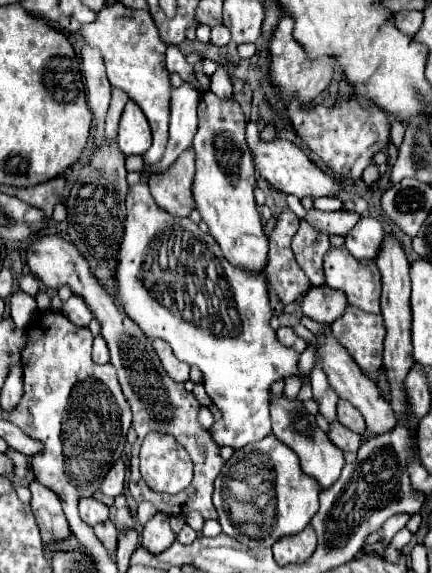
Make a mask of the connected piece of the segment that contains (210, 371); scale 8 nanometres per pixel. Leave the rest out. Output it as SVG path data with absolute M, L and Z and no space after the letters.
M183 82L183 86L173 88L171 92L171 124L169 124L169 144L155 164L143 164L141 180L135 186L129 186L127 194L127 218L125 218L125 230L123 240L119 244L117 252L117 266L113 270L115 278L115 298L121 304L121 308L129 314L131 320L139 324L139 328L149 338L163 338L171 344L173 354L191 364L197 366L203 372L203 386L213 400L215 406L221 408L223 418L213 424L211 436L219 446L231 446L231 448L243 448L247 444L255 444L261 438L271 434L271 416L269 416L269 398L271 398L271 386L277 380L285 380L289 376L297 376L303 384L309 382L309 376L305 376L299 370L299 354L293 348L283 346L275 330L269 326L269 320L273 316L269 306L269 292L265 276L243 272L227 260L223 260L221 250L217 248L217 242L213 236L199 230L195 222L189 218L175 218L163 208L159 208L149 192L149 178L163 174L169 170L181 152L185 152L195 136L197 130L197 104L199 104L199 92Z

